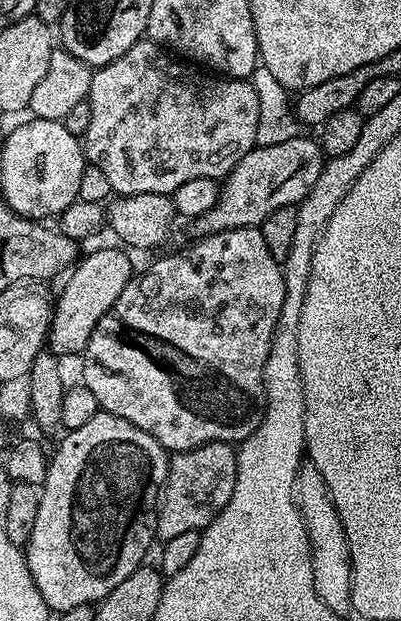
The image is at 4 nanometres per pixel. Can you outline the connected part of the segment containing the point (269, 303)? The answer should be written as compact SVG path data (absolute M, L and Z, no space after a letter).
M240 227L239 229L229 229L228 231L220 231L219 233L211 233L198 240L202 241L188 246L187 249L180 250L179 253L170 253L167 257L162 257L159 261L152 262L143 273L141 270L137 275L131 277L130 282L124 287L124 291L120 291L120 299L116 299L116 303L110 308L108 315L104 315L104 319L100 319L100 323L96 323L96 331L92 331L92 339L88 339L86 351L80 357L80 362L82 361L81 384L86 385L88 391L92 391L92 395L96 395L99 410L103 413L116 415L120 419L128 419L128 423L140 427L140 431L148 431L148 435L152 435L152 439L156 439L156 443L160 443L162 448L171 454L183 453L189 449L200 447L204 443L212 443L213 441L241 443L245 441L248 435L252 435L252 431L256 431L256 427L260 427L262 415L266 412L266 388L264 387L264 379L262 378L262 368L268 359L268 351L272 347L272 335L276 331L276 323L280 319L280 307L284 307L284 275L282 274L282 266L276 259L272 259L272 251L268 251L268 246L264 244L264 235L262 234L261 228Z

